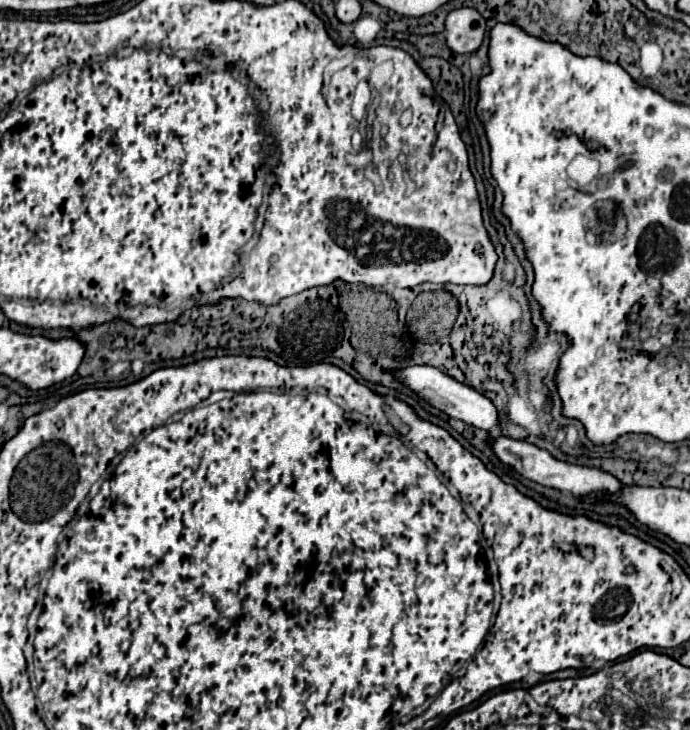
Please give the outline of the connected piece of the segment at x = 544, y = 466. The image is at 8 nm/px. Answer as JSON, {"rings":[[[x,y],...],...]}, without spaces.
{"rings":[[[490,436],[490,448],[494,452],[494,456],[514,468],[520,476],[536,482],[536,484],[542,484],[542,486],[548,486],[548,488],[556,488],[560,492],[572,492],[576,496],[584,496],[584,494],[590,494],[590,492],[616,492],[622,484],[610,476],[608,472],[602,472],[602,470],[596,470],[596,468],[586,468],[586,466],[576,466],[576,464],[568,464],[568,462],[560,462],[560,460],[554,460],[546,450],[534,446],[534,444],[528,444],[528,442],[522,442],[522,440],[512,440],[512,438],[506,438],[506,436]]]}

